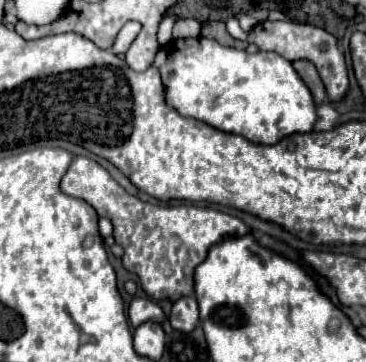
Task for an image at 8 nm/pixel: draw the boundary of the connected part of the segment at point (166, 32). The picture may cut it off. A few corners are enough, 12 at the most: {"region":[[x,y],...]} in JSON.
{"region":[[166,16],[160,24],[158,42],[164,46],[172,40],[176,16]]}

